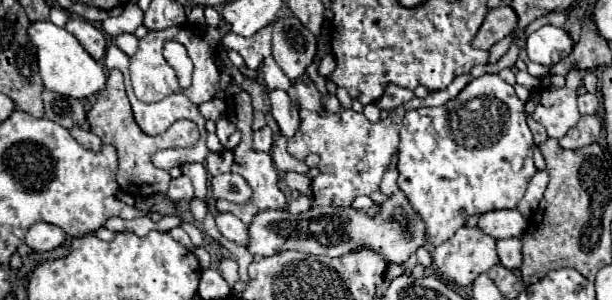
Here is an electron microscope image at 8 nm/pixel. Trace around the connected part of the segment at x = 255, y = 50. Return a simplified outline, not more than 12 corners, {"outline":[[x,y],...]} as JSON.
{"outline":[[223,25],[223,45],[243,57],[245,67],[259,69],[271,55],[271,27],[245,39]]}

